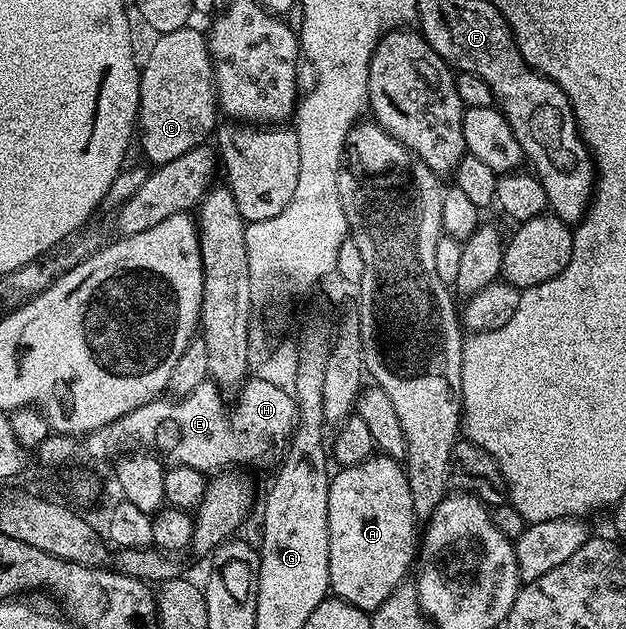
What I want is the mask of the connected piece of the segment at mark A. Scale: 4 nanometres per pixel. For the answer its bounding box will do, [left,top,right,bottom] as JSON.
[329,455,417,611]

